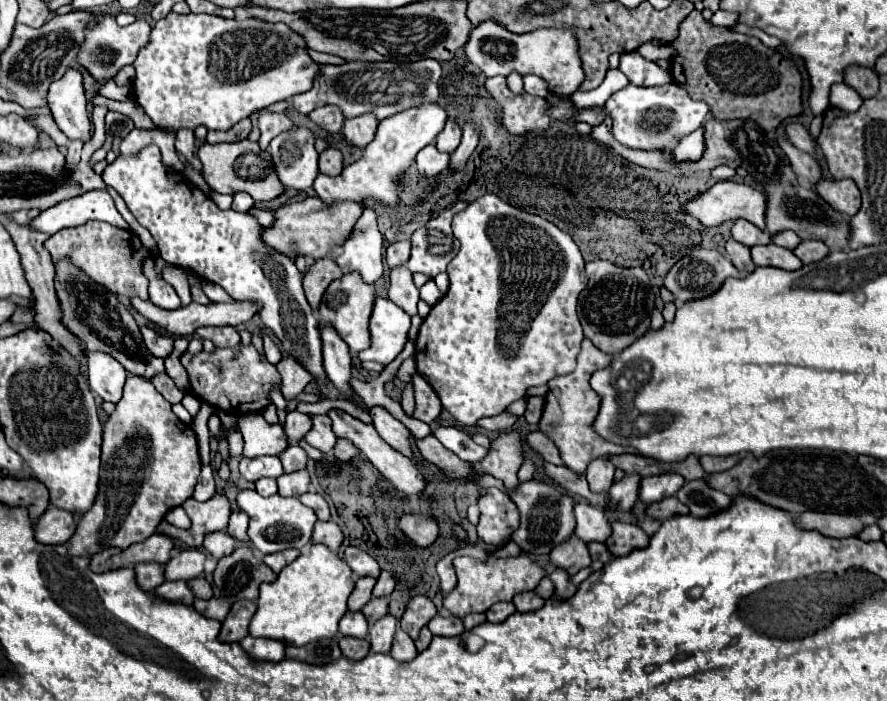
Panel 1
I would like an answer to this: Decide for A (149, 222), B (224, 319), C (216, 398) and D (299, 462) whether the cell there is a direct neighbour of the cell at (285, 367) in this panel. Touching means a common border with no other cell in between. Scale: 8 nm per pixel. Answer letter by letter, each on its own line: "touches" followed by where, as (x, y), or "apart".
A: touches (300, 364)
B: apart
C: touches (278, 374)
D: apart

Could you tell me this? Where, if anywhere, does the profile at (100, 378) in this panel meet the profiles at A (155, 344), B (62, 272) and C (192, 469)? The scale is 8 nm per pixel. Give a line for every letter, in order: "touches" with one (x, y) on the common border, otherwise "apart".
A: apart
B: touches (111, 357)
C: touches (122, 389)

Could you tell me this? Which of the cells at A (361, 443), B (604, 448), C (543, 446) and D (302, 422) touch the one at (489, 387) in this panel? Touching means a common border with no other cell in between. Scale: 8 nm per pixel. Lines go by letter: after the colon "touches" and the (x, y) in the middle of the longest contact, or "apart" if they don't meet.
A: apart
B: touches (575, 364)
C: apart
D: apart

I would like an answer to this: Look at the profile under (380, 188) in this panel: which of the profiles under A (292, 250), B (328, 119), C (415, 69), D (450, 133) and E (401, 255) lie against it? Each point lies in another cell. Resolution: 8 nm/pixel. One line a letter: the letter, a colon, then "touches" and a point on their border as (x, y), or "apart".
A: touches (339, 201)
B: apart
C: touches (408, 108)
D: touches (440, 131)
E: apart

